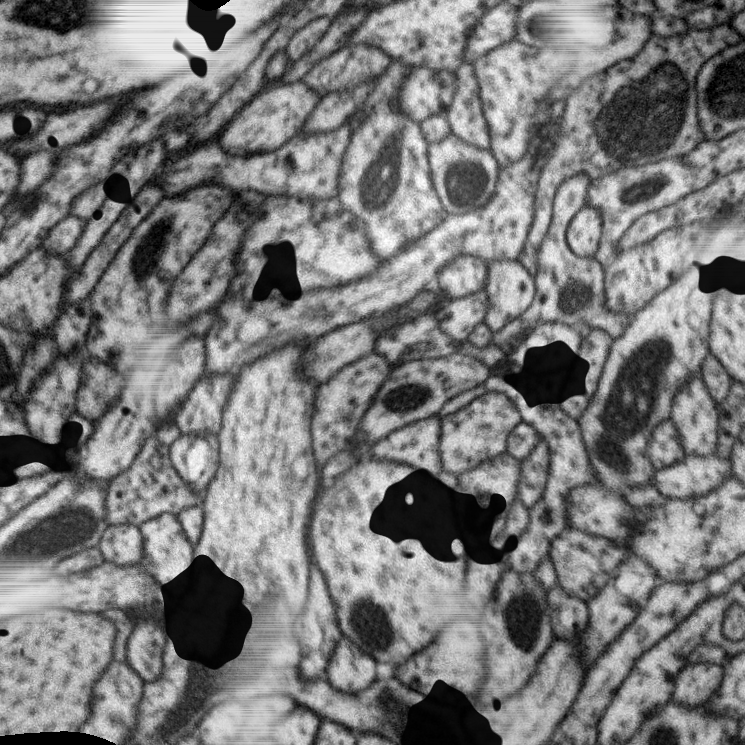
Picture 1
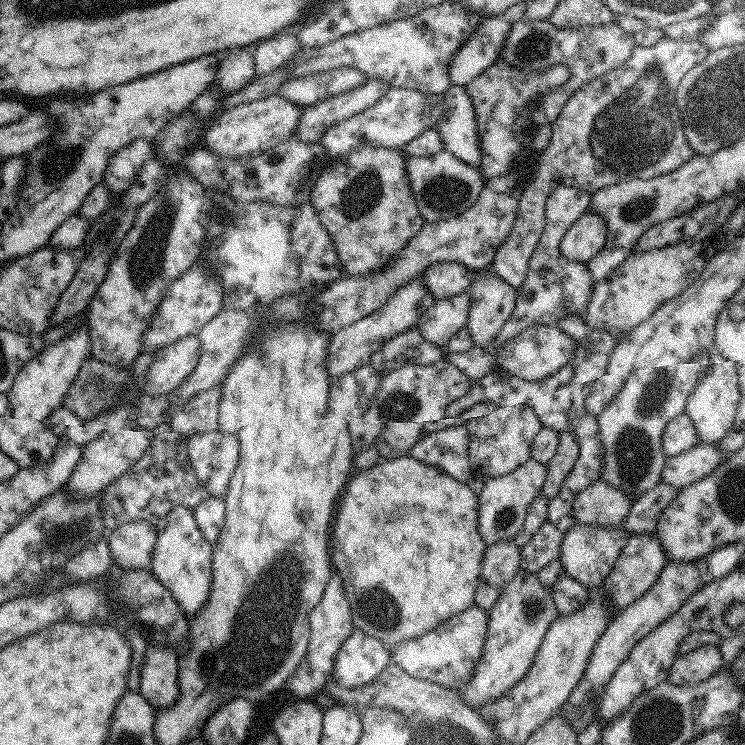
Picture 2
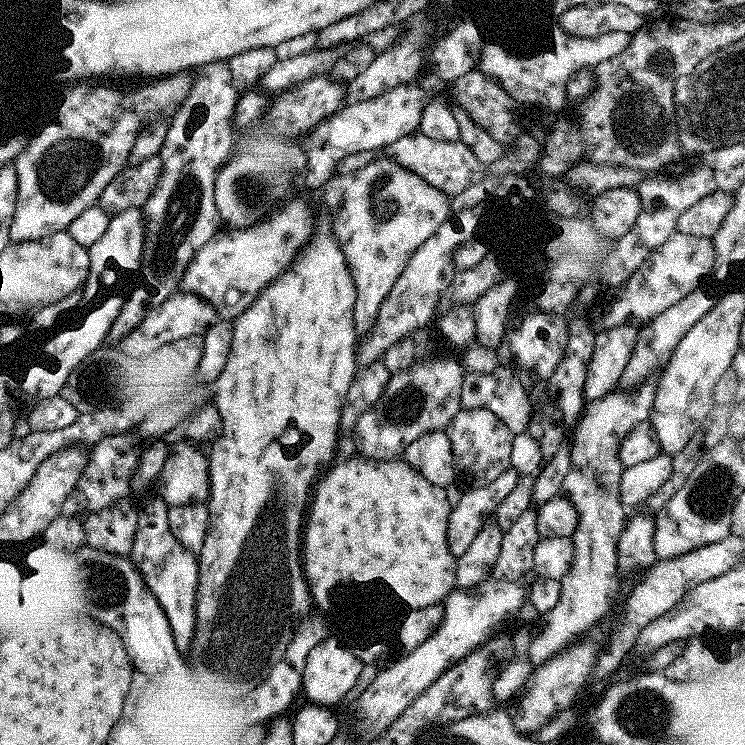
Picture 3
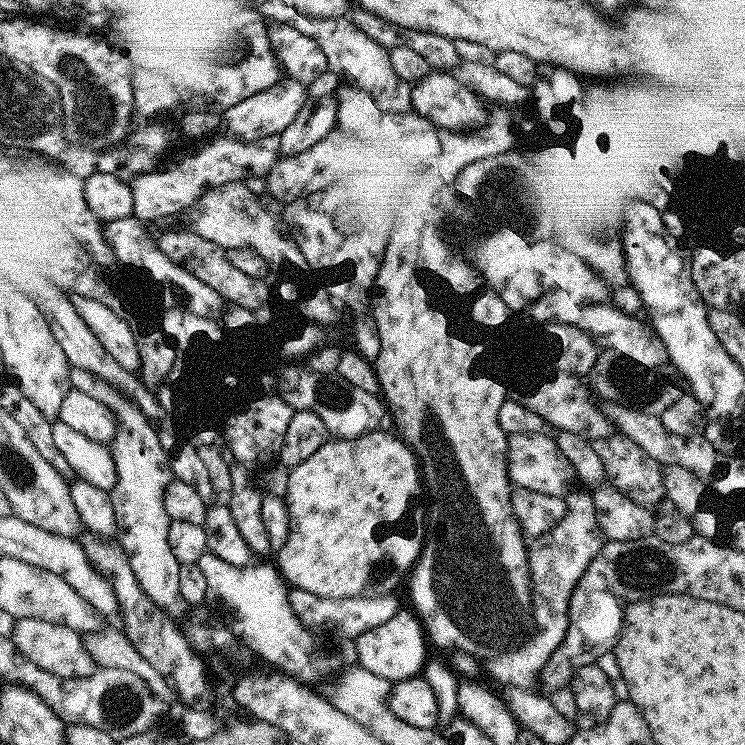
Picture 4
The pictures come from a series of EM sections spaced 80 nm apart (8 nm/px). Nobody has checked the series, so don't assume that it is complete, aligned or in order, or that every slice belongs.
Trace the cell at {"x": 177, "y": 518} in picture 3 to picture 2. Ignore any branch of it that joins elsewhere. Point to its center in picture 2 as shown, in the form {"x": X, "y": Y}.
{"x": 210, "y": 514}

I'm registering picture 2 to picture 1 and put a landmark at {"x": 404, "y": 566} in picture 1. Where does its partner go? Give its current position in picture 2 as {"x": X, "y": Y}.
{"x": 430, "y": 564}

